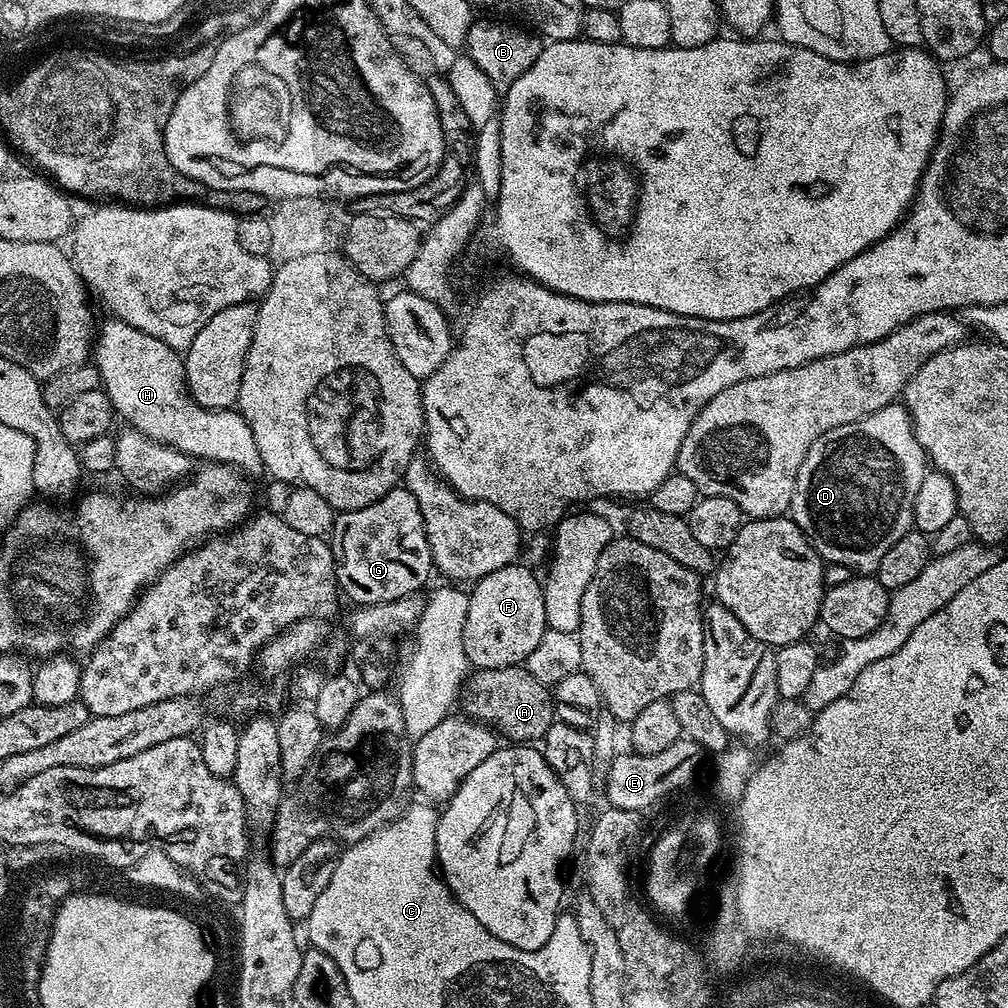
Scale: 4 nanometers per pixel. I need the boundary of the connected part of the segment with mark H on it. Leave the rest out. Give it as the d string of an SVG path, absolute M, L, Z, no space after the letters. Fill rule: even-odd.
M108 318L104 325L99 325L94 336L94 363L100 371L102 391L108 395L112 403L112 411L120 416L131 427L146 434L151 440L166 444L169 448L177 448L188 457L200 459L200 462L227 464L249 478L256 478L264 472L264 463L258 454L258 446L254 442L254 434L250 426L242 419L239 411L221 410L219 408L203 408L194 402L188 392L188 383L184 373L184 362L181 353L176 352L166 342L154 338L150 334L142 334L134 326L115 318Z

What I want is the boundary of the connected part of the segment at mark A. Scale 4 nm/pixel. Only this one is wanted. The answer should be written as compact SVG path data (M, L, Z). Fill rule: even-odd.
M525 667L477 669L464 686L465 713L496 729L518 744L538 742L555 721L555 699L551 689L538 682Z

